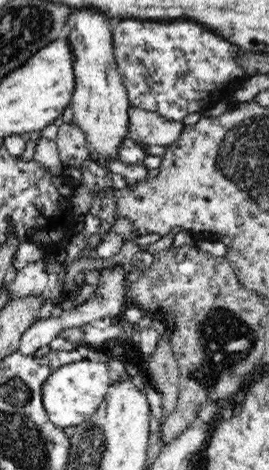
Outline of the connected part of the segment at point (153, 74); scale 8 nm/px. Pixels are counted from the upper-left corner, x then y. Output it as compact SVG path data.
M119 20L113 34L113 49L117 69L128 93L130 105L145 112L155 112L169 121L182 122L189 113L205 111L213 103L231 100L248 78L246 70L239 67L235 55L246 51L215 35L195 20Z

